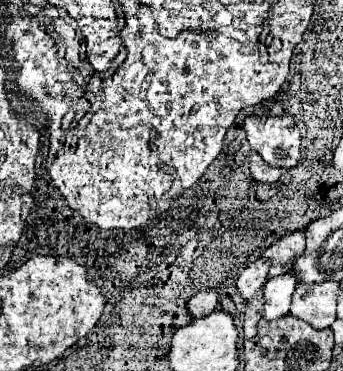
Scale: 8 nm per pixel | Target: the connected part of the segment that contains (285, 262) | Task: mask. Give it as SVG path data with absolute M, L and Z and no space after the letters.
M296 230L280 240L276 240L272 246L268 246L264 250L264 258L272 260L272 268L270 268L270 276L280 276L284 272L290 270L292 262L304 254L304 248L306 248L306 236L304 232Z

